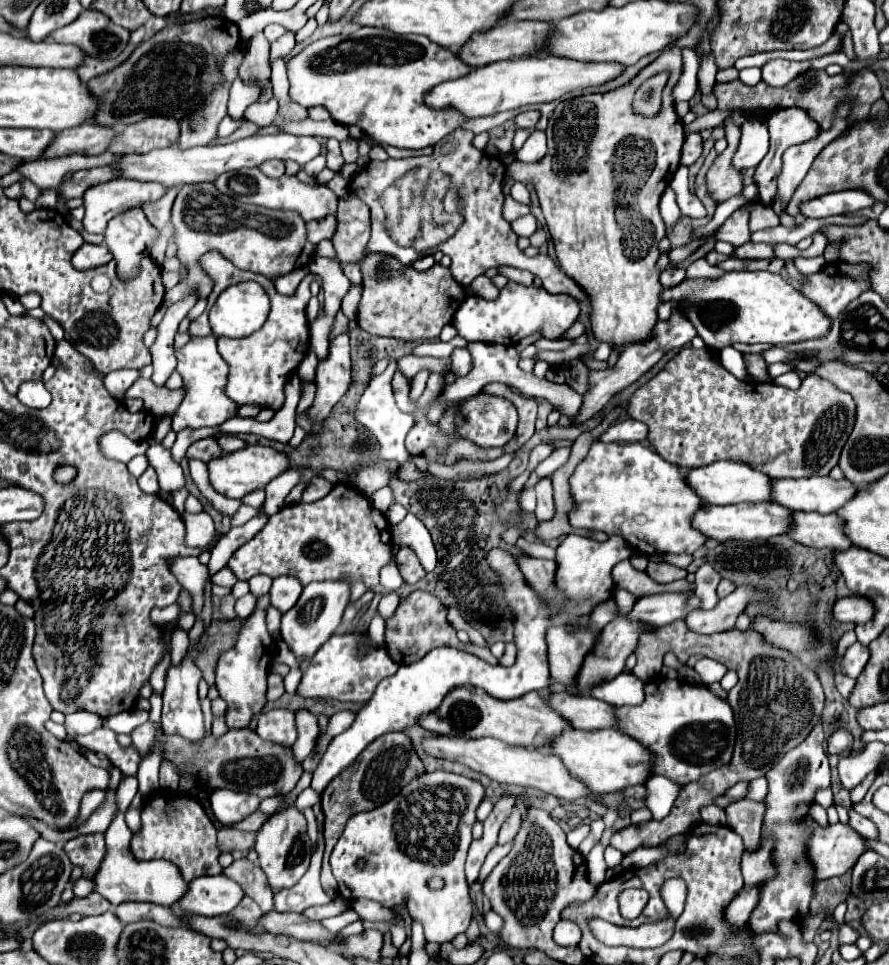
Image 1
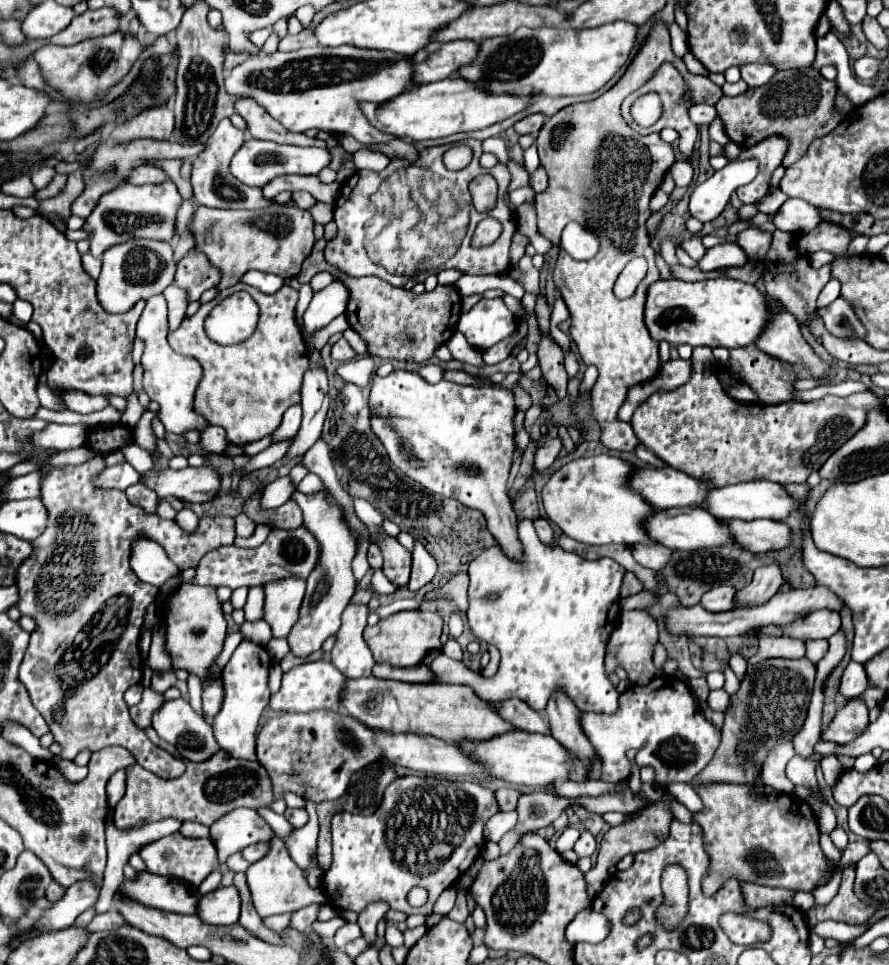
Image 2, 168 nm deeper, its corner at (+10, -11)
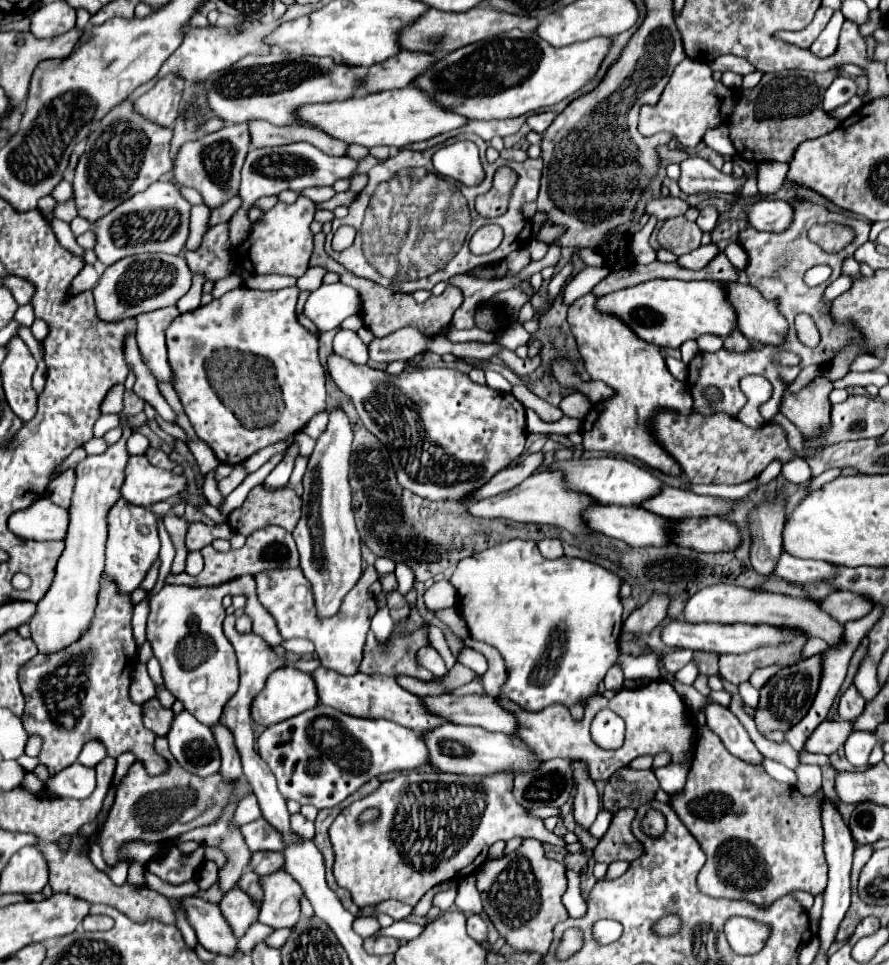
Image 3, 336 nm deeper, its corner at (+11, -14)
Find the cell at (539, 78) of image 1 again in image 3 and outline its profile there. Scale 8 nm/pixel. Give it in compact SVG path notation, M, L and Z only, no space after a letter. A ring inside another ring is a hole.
M409 84L407 88L401 88L401 90L375 92L363 98L349 98L343 102L309 104L299 110L299 116L307 124L321 128L323 132L343 140L345 144L361 144L367 148L373 148L379 144L403 148L407 144L423 142L433 136L457 130L469 122L465 120L465 116L457 116L455 112L441 108L441 104L429 102L427 96L423 96L421 88L417 88L415 84Z

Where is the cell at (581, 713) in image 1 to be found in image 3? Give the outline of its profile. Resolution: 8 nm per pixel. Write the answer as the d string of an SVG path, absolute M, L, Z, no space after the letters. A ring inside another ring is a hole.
M445 694L437 698L423 698L423 704L453 724L481 726L485 730L503 734L515 734L519 728L517 716L501 708L497 698L489 694Z

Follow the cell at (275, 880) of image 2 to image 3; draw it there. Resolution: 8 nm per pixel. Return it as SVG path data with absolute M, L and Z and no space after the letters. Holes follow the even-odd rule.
M283 868L261 876L261 888L263 888L263 902L259 910L259 922L273 926L273 928L285 928L285 926L295 926L297 920L301 918L301 886L289 872Z

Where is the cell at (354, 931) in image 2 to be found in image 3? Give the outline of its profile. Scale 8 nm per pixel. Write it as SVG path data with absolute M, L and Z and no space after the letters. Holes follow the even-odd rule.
M399 920L393 922L389 928L381 928L379 932L375 932L373 936L393 936L393 938L405 938L405 940L413 940L423 932L423 926L411 922L411 920Z

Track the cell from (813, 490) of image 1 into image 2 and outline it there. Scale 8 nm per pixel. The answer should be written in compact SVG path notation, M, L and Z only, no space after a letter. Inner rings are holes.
M750 481L750 483L738 483L738 485L726 485L722 489L710 489L700 509L708 511L714 517L720 519L786 519L792 511L796 511L796 501L790 499L782 485L772 481Z

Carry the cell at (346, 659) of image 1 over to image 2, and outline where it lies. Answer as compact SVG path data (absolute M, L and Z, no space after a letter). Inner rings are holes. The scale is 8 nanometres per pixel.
M320 659L314 663L304 663L288 673L282 675L282 685L276 693L270 697L270 709L274 711L318 711L318 709L330 709L338 711L338 693L342 691L346 677L338 673L328 659Z

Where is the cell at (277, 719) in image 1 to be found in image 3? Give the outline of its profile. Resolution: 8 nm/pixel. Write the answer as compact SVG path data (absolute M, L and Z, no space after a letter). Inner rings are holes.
M325 704L305 710L279 724L267 726L257 738L257 752L275 774L277 788L283 794L283 798L295 800L299 804L311 804L317 810L333 808L341 804L347 796L359 790L373 776L379 776L385 772L419 770L421 766L429 764L429 750L425 748L425 742L421 740L421 736L417 736L413 730L403 728L389 720L365 720L365 718L347 716Z

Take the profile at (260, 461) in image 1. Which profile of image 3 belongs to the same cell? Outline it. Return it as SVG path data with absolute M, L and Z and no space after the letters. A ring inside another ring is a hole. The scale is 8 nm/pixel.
M131 456L127 464L125 484L121 486L121 496L139 506L153 506L171 496L179 496L187 490L187 478L169 470L161 470L145 456Z

